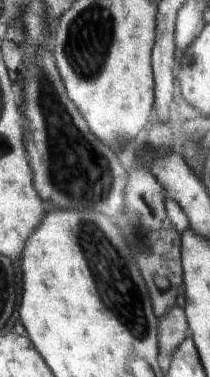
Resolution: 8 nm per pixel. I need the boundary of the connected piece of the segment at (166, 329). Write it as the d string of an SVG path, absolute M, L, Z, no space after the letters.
M175 304L167 314L159 317L159 350L161 350L161 354L162 352L175 354L181 343L192 336L185 308Z

